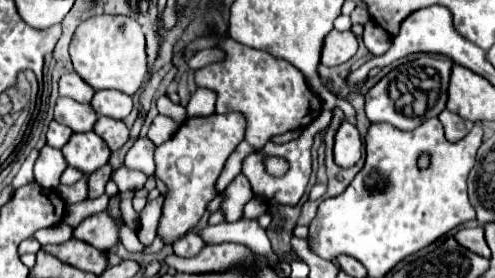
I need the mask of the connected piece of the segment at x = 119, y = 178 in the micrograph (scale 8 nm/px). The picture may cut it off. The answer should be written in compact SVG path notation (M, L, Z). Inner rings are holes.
M125 166L117 168L111 172L111 180L117 184L119 192L127 192L127 190L139 190L143 188L147 176L143 172L137 172L137 170L129 170Z

